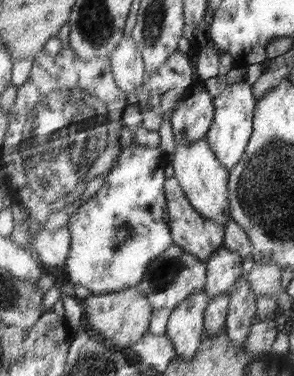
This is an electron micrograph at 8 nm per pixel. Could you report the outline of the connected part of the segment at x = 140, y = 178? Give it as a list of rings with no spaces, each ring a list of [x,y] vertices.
[[[131,143],[123,148],[118,164],[105,178],[96,194],[71,215],[68,226],[71,232],[71,249],[65,262],[69,280],[88,288],[93,294],[119,293],[138,287],[146,277],[151,262],[162,256],[175,242],[168,218],[166,184],[169,179],[164,172],[166,158],[160,147]]]

